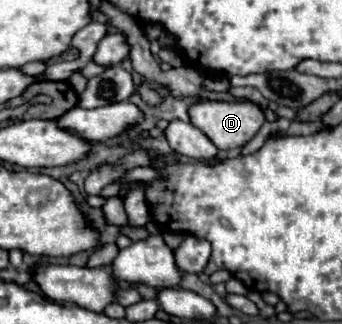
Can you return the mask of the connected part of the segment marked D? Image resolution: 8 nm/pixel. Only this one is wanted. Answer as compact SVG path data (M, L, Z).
M200 99L194 103L190 109L190 121L194 127L198 127L218 149L234 149L234 147L244 147L262 127L264 123L264 113L262 109L252 103L252 101L240 101L240 103L228 103L228 101L210 101L210 99Z

